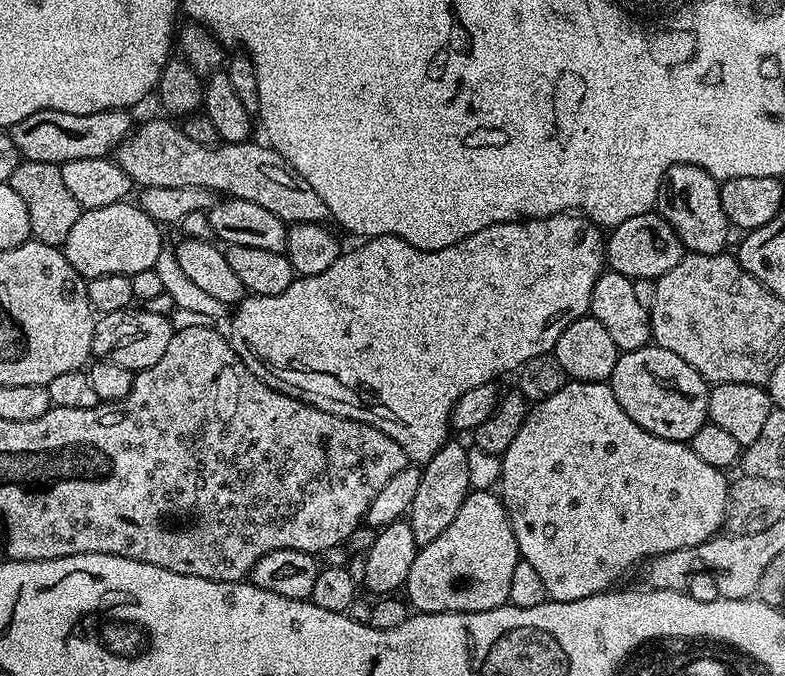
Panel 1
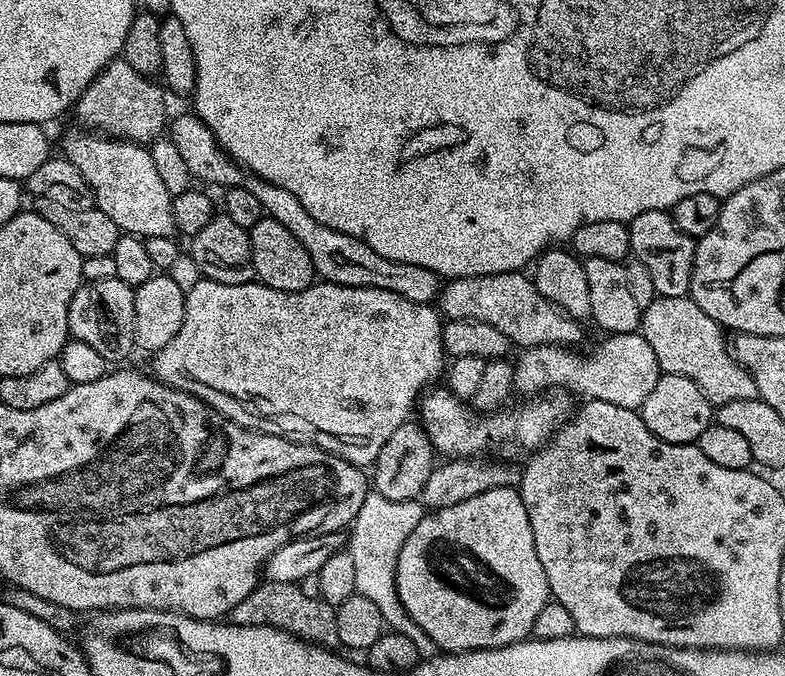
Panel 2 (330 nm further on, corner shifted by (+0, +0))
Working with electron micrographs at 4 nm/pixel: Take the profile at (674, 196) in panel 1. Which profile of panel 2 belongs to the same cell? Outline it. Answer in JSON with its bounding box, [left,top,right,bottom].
[627,210,697,296]

